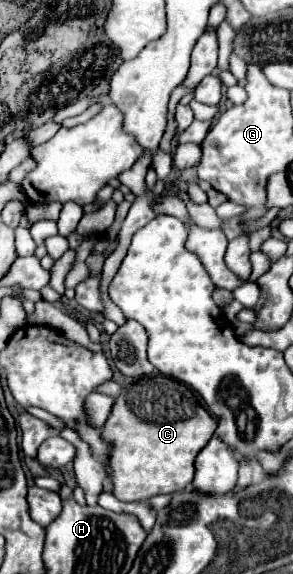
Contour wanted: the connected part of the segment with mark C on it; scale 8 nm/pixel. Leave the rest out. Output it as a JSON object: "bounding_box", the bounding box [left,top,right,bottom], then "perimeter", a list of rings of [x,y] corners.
{"bounding_box":[102,374,216,502],"perimeter":[[[162,374],[128,384],[118,394],[102,426],[102,438],[112,442],[108,454],[112,494],[122,502],[136,502],[186,488],[194,480],[194,458],[214,430],[216,420],[202,408],[198,396],[186,384]]]}

